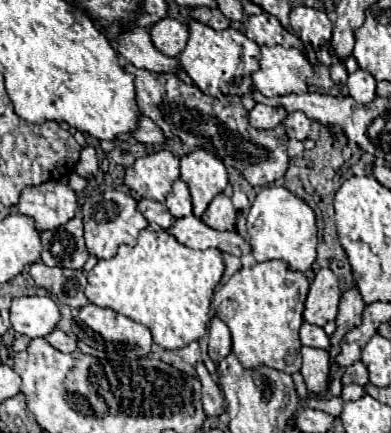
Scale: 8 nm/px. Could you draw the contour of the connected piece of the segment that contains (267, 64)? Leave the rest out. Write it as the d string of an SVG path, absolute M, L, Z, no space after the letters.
M282 44L268 48L262 46L260 70L252 76L254 88L264 96L302 94L308 90L308 80L314 76L314 68L298 48L286 48Z

